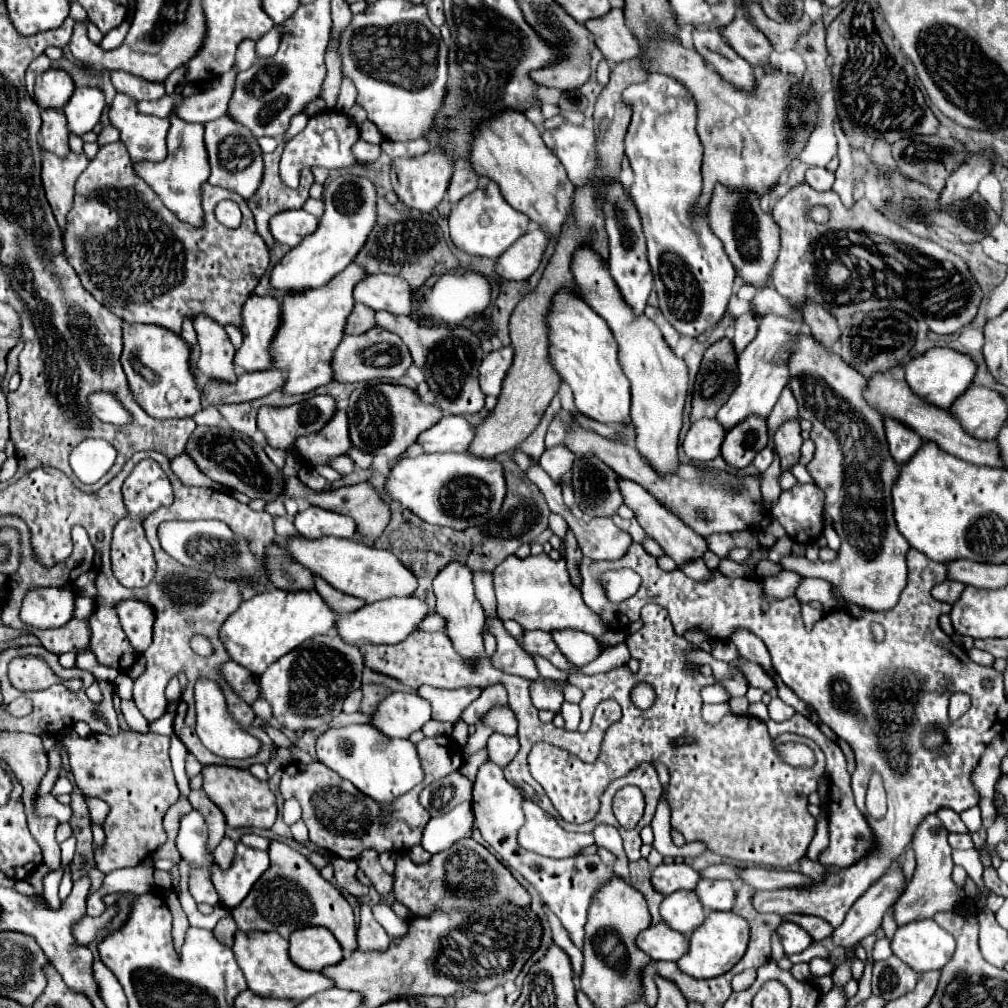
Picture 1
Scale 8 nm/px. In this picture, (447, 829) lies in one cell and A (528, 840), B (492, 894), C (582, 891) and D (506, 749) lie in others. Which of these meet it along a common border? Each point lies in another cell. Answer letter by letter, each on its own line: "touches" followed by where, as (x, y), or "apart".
A: apart
B: touches (451, 844)
C: touches (472, 813)
D: apart

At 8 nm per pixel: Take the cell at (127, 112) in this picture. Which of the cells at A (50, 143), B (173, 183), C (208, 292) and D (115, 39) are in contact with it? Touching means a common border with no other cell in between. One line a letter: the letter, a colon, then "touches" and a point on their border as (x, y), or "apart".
A: apart
B: touches (167, 148)
C: touches (127, 151)
D: apart

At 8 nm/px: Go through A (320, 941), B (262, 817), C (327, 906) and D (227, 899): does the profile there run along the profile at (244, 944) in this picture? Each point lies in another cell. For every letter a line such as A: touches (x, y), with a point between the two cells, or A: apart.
A: touches (297, 964)
B: apart
C: touches (263, 931)
D: apart

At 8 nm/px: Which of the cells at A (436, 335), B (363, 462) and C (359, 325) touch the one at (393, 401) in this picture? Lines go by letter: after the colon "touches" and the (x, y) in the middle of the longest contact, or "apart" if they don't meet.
A: touches (440, 408)
B: touches (362, 450)
C: apart

